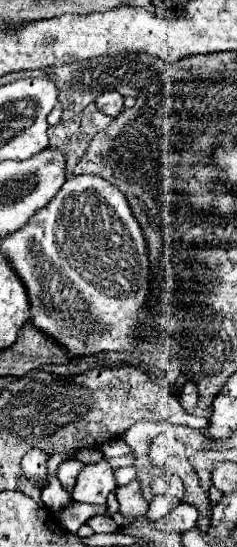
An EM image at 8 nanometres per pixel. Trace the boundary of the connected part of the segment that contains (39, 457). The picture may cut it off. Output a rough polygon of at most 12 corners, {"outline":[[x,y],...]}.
{"outline":[[32,448],[22,458],[24,476],[38,484],[48,480],[48,452]]}

